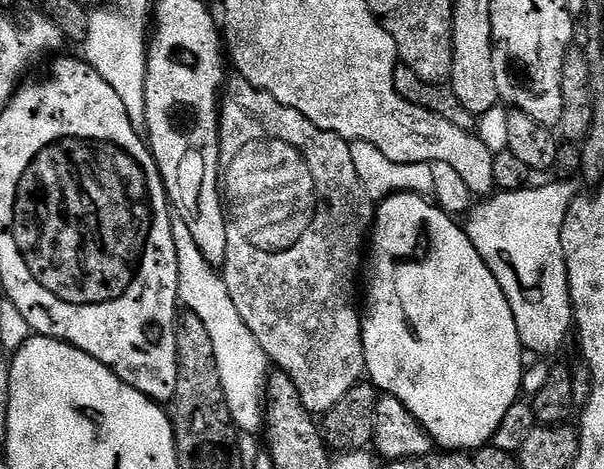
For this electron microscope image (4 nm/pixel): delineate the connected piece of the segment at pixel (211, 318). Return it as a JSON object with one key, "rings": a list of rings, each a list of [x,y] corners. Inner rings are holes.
{"rings":[[[172,216],[173,247],[177,247],[177,275],[179,276],[179,299],[186,312],[197,315],[212,336],[213,351],[217,357],[218,374],[222,390],[225,391],[226,405],[240,432],[255,433],[264,428],[267,379],[271,362],[257,343],[256,336],[246,327],[229,291],[225,287],[220,270],[201,255],[201,247],[189,232],[185,219]]]}

